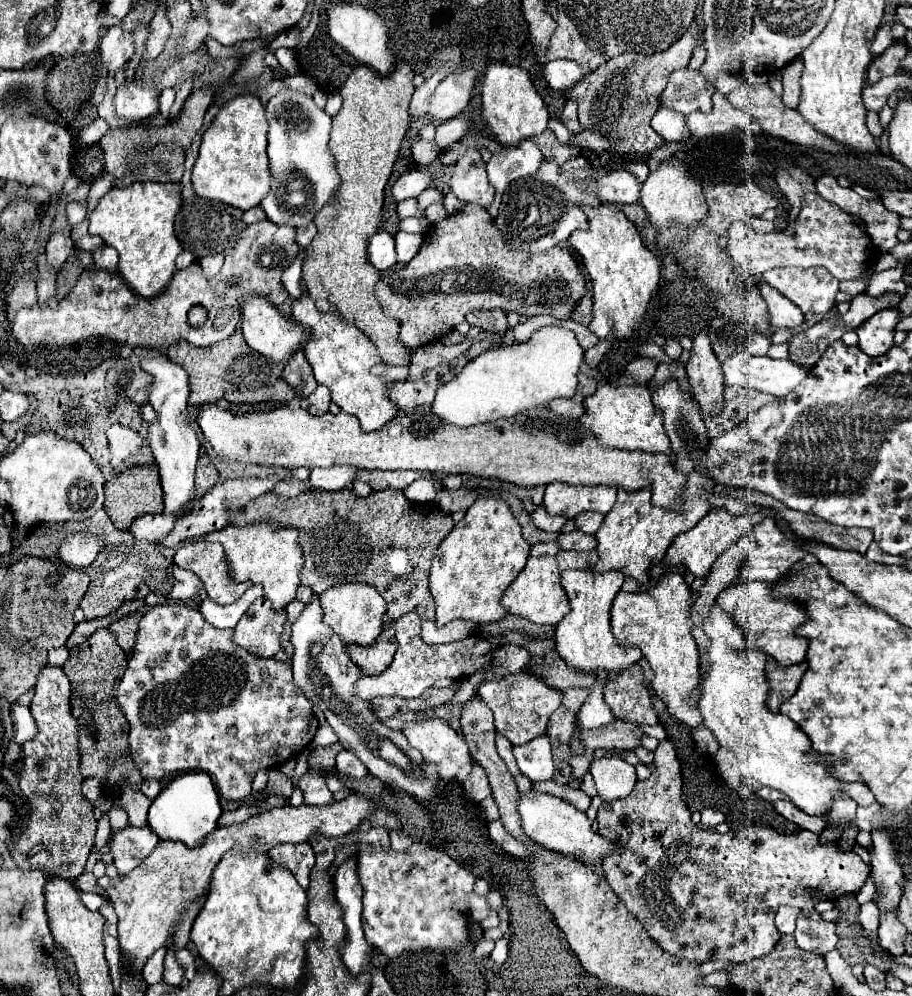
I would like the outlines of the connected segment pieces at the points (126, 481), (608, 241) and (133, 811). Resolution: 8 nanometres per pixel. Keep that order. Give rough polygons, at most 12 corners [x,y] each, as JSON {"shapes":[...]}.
{"shapes":[[[156,464],[104,484],[104,510],[118,530],[162,510]],[[586,206],[568,242],[592,278],[600,340],[636,334],[660,278],[634,222]],[[128,782],[114,802],[128,812],[132,826],[148,824],[152,800]]]}

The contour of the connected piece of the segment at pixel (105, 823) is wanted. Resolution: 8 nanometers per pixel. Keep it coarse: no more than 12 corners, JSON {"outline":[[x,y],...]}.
{"outline":[[107,813],[97,823],[95,846],[101,849],[111,837]]}

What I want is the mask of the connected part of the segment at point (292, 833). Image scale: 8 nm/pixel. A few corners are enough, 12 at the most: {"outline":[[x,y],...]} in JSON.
{"outline":[[348,794],[158,842],[130,874],[98,878],[120,952],[140,972],[210,884],[224,852],[336,838],[376,810]]}

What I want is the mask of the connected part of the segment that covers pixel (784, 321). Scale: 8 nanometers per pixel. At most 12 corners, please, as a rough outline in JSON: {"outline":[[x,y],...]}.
{"outline":[[764,278],[754,286],[772,328],[798,328],[804,314]]}

